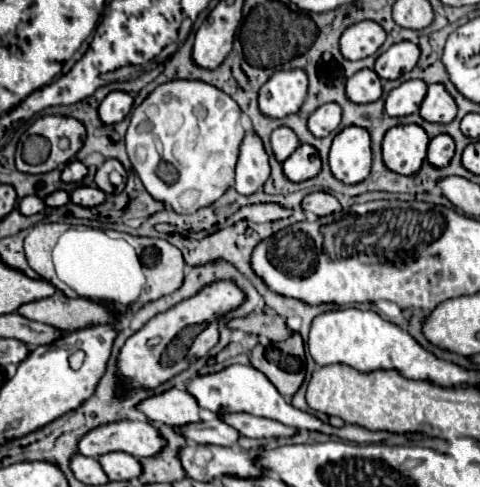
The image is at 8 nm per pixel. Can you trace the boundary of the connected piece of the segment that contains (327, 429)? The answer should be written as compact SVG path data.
M229 365L217 373L207 373L207 375L197 375L187 383L187 391L197 399L199 407L209 409L213 413L233 413L233 411L241 411L241 413L251 413L257 417L265 417L265 419L273 419L279 421L283 425L295 427L295 429L307 429L307 431L321 431L321 433L329 433L329 435L337 435L345 441L355 441L355 443L381 443L385 439L391 437L389 431L369 431L365 427L359 425L345 425L341 429L335 429L323 421L319 421L317 417L303 413L299 409L295 409L291 403L287 403L281 393L275 389L275 385L271 385L271 381L259 373L255 367L251 365Z

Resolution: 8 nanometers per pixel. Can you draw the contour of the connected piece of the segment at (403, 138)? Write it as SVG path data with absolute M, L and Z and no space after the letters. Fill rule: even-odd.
M421 125L391 127L383 139L383 161L395 173L413 175L427 157L427 145L429 135Z

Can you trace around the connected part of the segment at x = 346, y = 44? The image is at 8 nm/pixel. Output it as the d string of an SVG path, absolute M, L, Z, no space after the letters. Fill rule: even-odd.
M359 21L341 35L341 53L349 61L373 55L385 41L385 29L375 21Z

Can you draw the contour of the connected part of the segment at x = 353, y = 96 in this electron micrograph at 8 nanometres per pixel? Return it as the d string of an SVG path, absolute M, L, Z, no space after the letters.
M361 69L347 81L347 97L353 103L373 103L381 97L381 79L373 69Z

